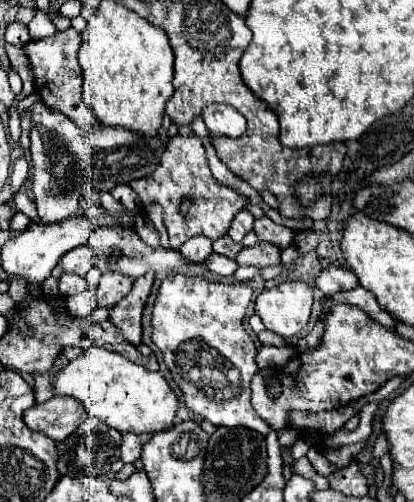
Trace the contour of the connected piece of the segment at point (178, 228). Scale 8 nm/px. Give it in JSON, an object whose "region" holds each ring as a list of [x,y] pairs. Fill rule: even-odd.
{"region":[[[195,134],[171,138],[159,170],[147,178],[133,180],[131,188],[137,192],[145,212],[149,212],[153,204],[159,204],[163,208],[163,224],[167,228],[171,248],[179,248],[185,240],[193,236],[207,236],[209,240],[217,240],[225,236],[231,228],[231,220],[235,218],[235,214],[251,204],[247,196],[239,194],[231,186],[225,186],[213,178],[207,164],[207,156],[205,156],[205,146],[201,138]],[[187,182],[189,182],[189,188],[187,188]],[[183,198],[191,200],[187,214],[181,212]]]}

